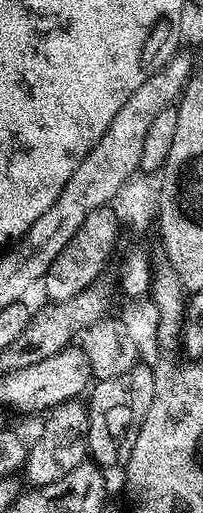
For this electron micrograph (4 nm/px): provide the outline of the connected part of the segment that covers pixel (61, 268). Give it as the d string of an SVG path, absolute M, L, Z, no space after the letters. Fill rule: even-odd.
M110 205L95 208L95 212L91 212L87 220L83 220L83 228L79 228L79 232L71 236L67 248L63 248L63 252L55 256L51 268L47 268L43 279L45 294L49 297L46 299L50 303L67 302L88 289L91 283L98 281L104 275L101 273L104 272L105 265L108 264L109 257L117 246L117 237L121 232L123 233L123 226L118 222Z

